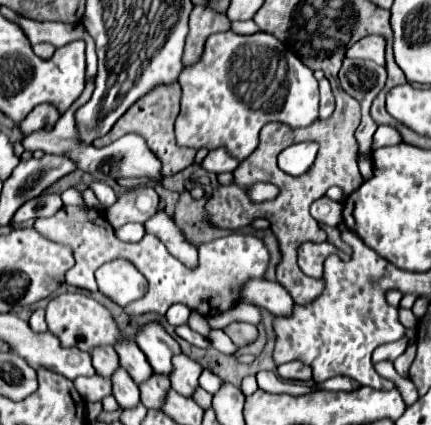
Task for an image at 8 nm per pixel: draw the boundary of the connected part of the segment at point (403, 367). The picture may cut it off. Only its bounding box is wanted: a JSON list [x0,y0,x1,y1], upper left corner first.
[393,346,415,376]

